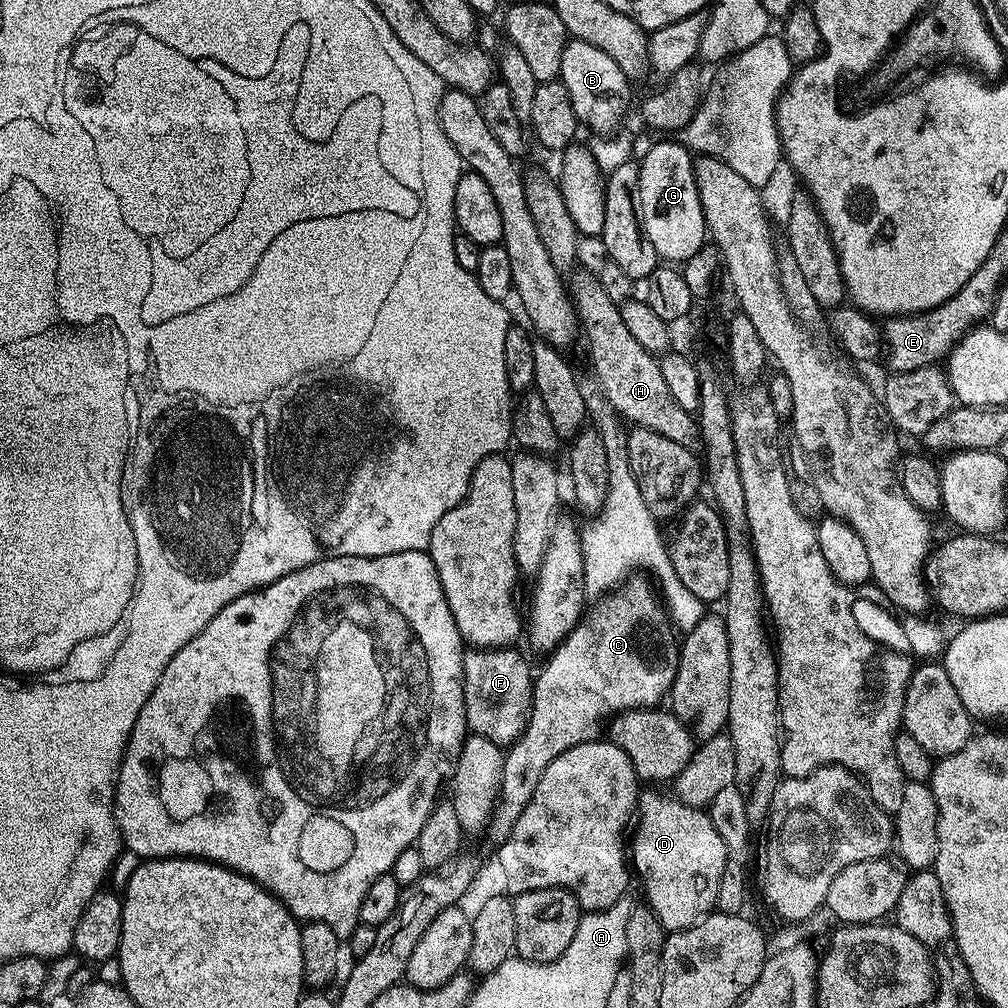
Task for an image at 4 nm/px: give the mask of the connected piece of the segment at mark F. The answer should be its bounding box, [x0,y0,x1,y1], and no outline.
[464,647,534,746]

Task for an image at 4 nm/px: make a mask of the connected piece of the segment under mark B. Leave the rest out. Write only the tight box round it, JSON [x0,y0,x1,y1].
[558,39,629,133]

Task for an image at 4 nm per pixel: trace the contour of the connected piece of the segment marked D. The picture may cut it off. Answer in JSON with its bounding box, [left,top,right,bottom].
[630,791,729,933]

